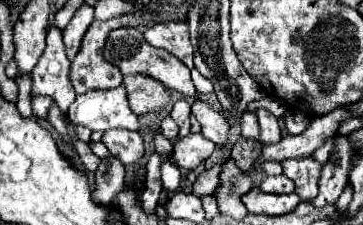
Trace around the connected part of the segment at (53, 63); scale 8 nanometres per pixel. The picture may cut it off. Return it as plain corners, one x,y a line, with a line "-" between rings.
51,25
47,31
47,47
31,73
33,87
31,97
35,95
49,95
57,101
59,109
67,113
69,105
75,101
75,91
71,89
69,79
69,59
65,55
65,45
61,39
61,29

